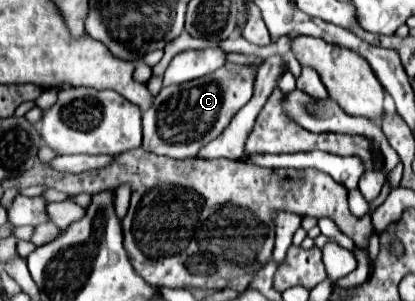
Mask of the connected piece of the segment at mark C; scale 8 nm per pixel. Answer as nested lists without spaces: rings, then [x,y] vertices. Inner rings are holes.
[[[226,63],[216,73],[204,75],[200,79],[164,87],[152,107],[142,113],[142,129],[144,141],[142,147],[150,153],[172,157],[172,159],[188,159],[196,157],[198,149],[208,141],[216,139],[230,119],[250,101],[256,81],[256,65],[236,65]]]

